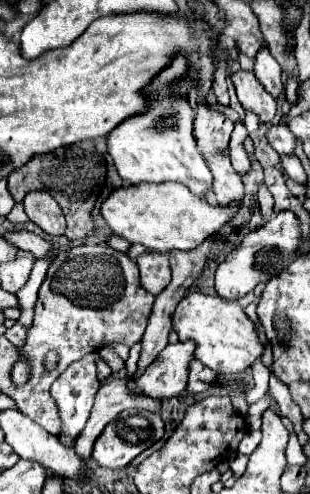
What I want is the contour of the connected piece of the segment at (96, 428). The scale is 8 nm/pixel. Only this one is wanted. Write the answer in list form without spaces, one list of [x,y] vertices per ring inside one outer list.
[[[114,378],[108,384],[104,384],[98,390],[92,414],[86,422],[86,428],[82,430],[82,434],[76,440],[74,450],[78,452],[78,456],[86,456],[86,460],[90,460],[90,452],[94,448],[94,440],[102,434],[104,426],[114,420],[120,412],[124,410],[148,410],[148,412],[156,412],[160,410],[160,402],[152,400],[148,396],[132,396],[126,390],[126,380]]]

